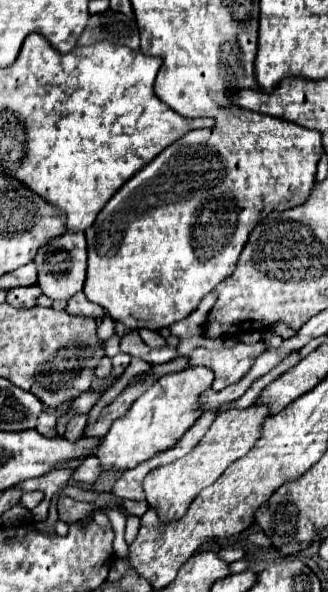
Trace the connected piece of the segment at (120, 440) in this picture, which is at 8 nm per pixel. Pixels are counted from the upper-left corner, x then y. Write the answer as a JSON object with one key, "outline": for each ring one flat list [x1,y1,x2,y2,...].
{"outline":[[191,366,181,372,161,376,145,394,141,394,133,402,129,412,121,416,111,426,107,436,101,440,95,456,101,464,103,474,135,468,153,454,175,446,175,442,185,434,185,430,193,426,193,422,199,418,195,410,197,394,205,392,211,386,211,382,213,382,213,372,203,366]]}

